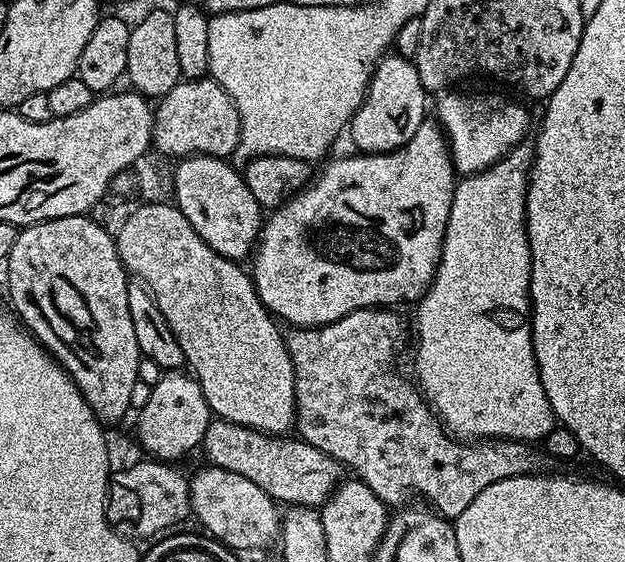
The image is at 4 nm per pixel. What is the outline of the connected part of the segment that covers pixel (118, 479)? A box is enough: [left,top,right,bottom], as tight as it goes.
[113,458,192,537]

